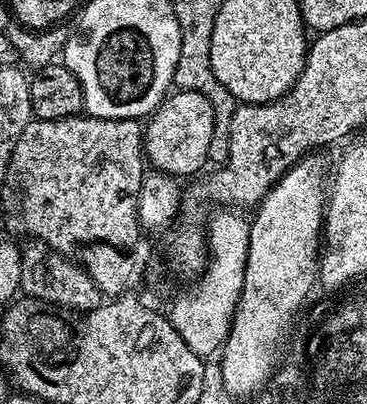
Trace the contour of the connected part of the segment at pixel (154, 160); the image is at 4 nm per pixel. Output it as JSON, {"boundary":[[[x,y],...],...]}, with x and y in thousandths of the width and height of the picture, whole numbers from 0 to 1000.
{"boundary":[[[477,220],[444,243],[392,312],[392,391],[422,423],[488,436],[529,431],[567,401],[567,356],[578,356],[583,270],[545,228]]]}

